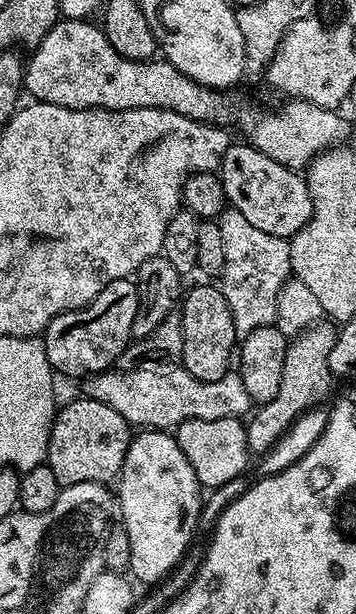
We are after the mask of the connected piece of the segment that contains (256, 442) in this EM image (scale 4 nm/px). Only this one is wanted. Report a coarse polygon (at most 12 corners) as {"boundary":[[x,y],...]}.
{"boundary":[[319,322],[287,343],[276,398],[245,421],[268,453],[332,381],[336,328]]}

